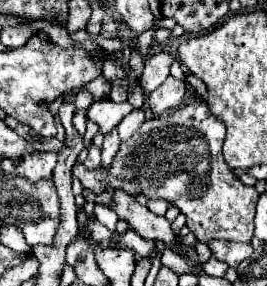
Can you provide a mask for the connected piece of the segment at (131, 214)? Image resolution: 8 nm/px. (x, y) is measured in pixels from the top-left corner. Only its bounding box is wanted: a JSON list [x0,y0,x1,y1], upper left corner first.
[112,192,180,250]

